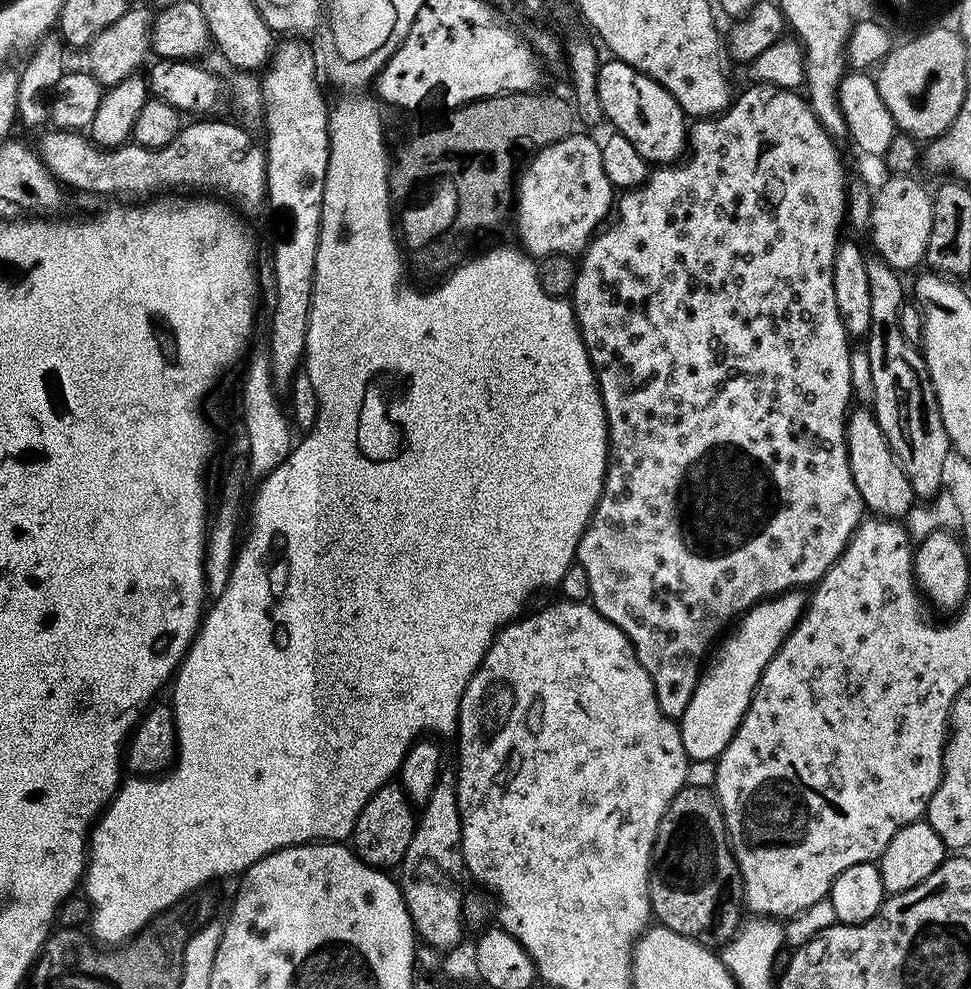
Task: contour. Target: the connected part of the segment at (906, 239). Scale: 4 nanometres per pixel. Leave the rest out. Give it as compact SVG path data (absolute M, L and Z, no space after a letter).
M889 175L888 181L875 189L872 198L872 244L875 255L897 270L912 268L925 259L927 239L930 238L933 197L923 188L916 176Z

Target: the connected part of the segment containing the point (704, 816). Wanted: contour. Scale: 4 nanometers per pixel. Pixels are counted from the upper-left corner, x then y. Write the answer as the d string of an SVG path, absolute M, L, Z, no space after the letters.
M685 786L670 802L666 814L662 814L662 822L656 831L656 841L652 844L650 872L648 900L652 904L652 916L660 919L657 921L663 927L674 930L674 934L697 940L705 946L724 946L735 936L742 924L741 905L735 904L735 900L739 901L742 896L740 867L736 865L732 845L728 843L724 816L711 787Z

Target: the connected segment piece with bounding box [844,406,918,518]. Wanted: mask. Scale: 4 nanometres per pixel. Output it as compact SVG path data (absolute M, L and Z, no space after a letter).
M856 406L848 413L848 423L844 429L848 439L848 461L854 486L862 498L865 509L876 518L904 518L917 503L918 497L906 478L906 470L890 450L886 434L878 426L875 415L867 407Z

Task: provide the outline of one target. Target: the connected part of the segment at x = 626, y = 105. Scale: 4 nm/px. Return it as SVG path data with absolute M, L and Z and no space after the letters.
M608 58L596 73L596 93L602 102L605 121L609 125L612 123L616 127L613 129L625 136L649 165L667 166L685 155L690 128L684 111L654 78L626 62Z

